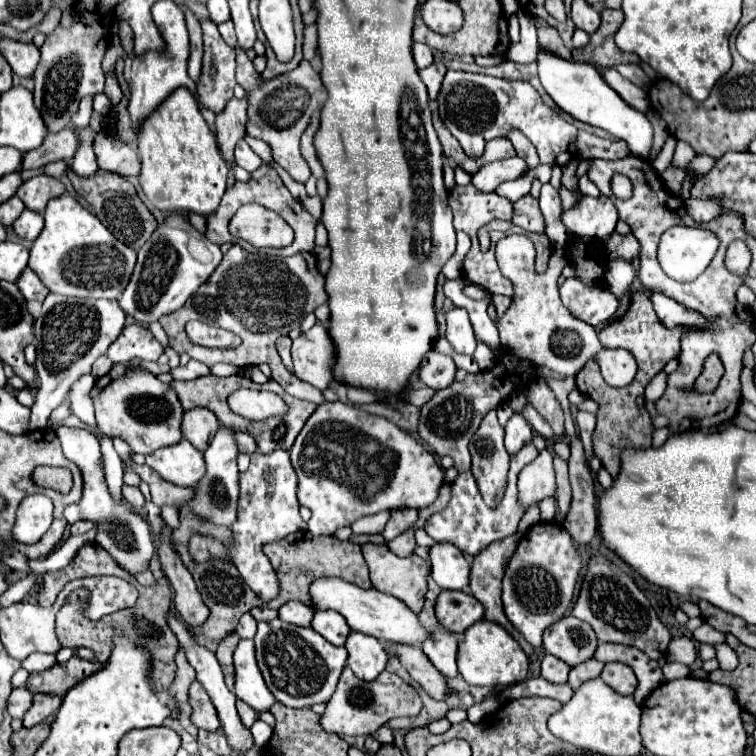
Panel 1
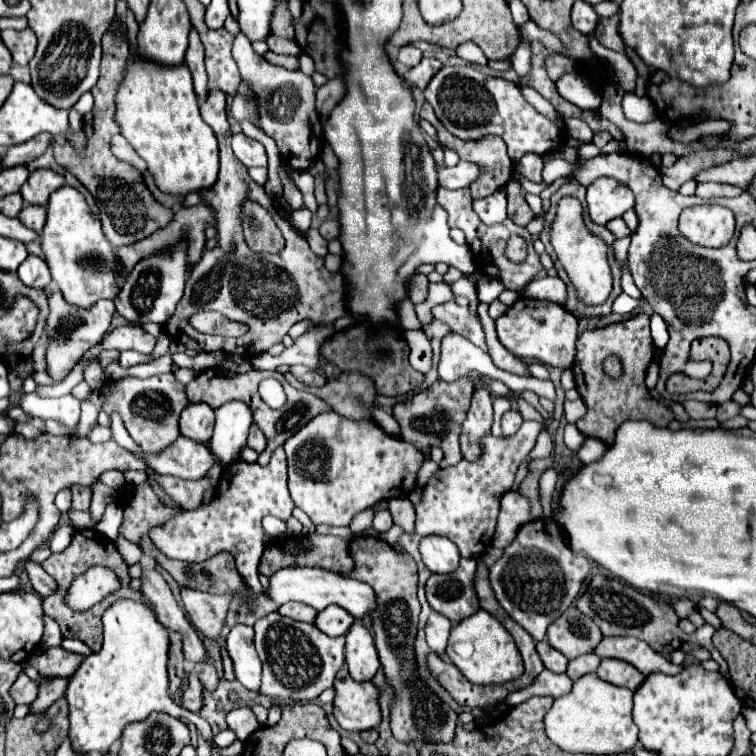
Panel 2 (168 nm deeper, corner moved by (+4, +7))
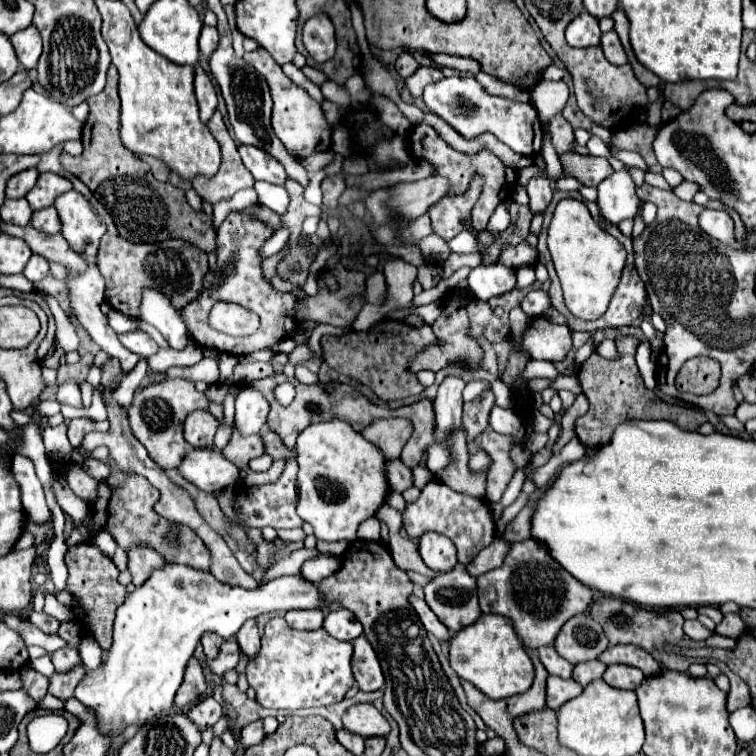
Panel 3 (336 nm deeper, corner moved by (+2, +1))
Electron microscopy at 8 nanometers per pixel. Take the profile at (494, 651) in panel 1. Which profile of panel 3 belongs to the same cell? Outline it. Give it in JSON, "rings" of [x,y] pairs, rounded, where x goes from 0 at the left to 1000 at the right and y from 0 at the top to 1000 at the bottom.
{"rings":[[[639,811],[626,827],[615,829],[597,845],[594,874],[610,898],[618,898],[649,925],[692,917],[705,906],[708,896],[705,877],[694,864],[694,856],[687,848],[681,832],[676,829],[676,821],[655,811]]]}

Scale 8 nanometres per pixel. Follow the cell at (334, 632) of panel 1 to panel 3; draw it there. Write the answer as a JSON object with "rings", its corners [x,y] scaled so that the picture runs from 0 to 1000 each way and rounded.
{"rings":[[[438,806],[430,816],[427,832],[448,848],[467,848],[480,837],[478,824],[462,806],[443,806],[443,808]]]}

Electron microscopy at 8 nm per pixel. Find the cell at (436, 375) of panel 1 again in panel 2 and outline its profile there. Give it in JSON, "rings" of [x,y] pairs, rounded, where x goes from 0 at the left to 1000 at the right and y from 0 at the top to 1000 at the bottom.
{"rings":[[[557,435],[536,438],[536,451],[544,459],[544,470],[541,470],[544,483],[552,491],[565,493],[570,488],[570,470],[573,467],[570,467],[570,456],[567,456],[567,448],[562,446],[562,440],[557,440]]]}

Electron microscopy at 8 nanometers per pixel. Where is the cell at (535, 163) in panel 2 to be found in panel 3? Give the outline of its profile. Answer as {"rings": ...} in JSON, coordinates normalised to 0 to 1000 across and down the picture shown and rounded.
{"rings":[[[713,231],[713,234],[702,234],[697,242],[697,255],[700,255],[700,274],[705,282],[721,279],[721,274],[726,271],[729,261],[731,261],[731,250],[729,250],[729,239],[724,231]]]}

